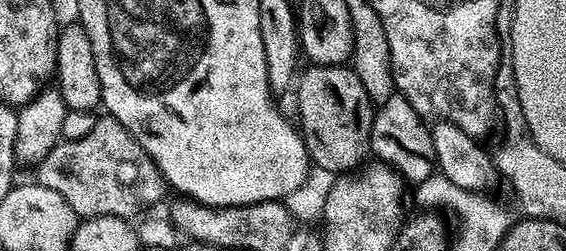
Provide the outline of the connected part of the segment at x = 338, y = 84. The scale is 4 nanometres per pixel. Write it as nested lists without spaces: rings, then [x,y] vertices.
[[[312,64],[306,68],[299,73],[295,87],[296,108],[300,111],[298,131],[304,137],[309,161],[324,172],[351,173],[365,163],[364,155],[367,157],[370,152],[370,130],[374,115],[372,100],[351,67]]]

